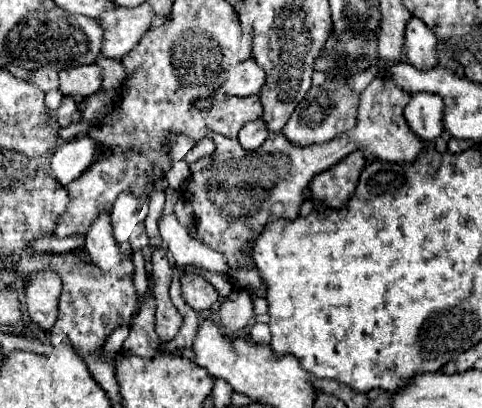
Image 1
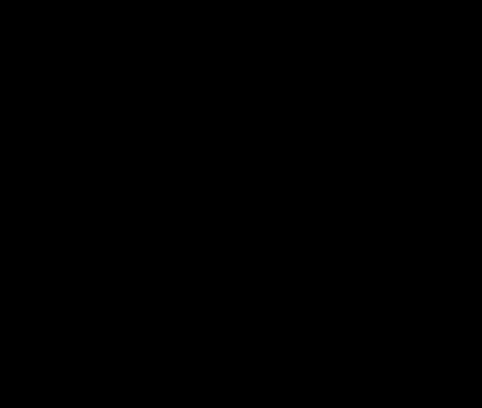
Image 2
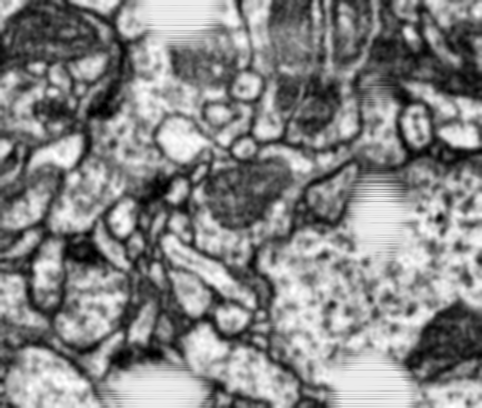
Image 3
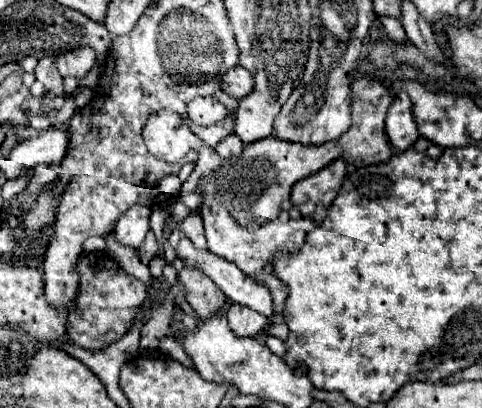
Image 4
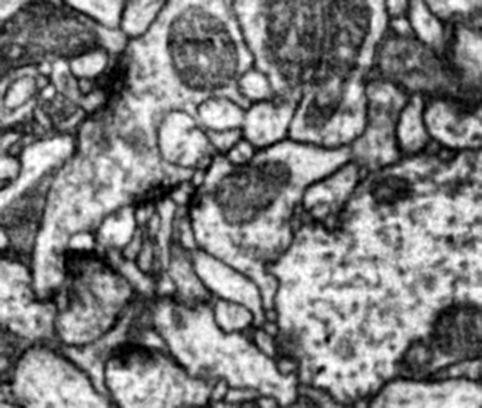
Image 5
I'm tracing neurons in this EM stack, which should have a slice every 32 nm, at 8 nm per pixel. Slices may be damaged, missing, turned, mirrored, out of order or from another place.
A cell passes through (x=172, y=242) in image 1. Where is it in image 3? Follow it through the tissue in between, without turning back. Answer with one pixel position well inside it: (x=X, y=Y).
(x=214, y=274)

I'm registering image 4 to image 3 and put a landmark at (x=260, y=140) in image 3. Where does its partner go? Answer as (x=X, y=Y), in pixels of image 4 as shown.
(x=247, y=137)

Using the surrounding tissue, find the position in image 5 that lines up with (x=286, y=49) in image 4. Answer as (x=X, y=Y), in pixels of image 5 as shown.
(x=299, y=52)

